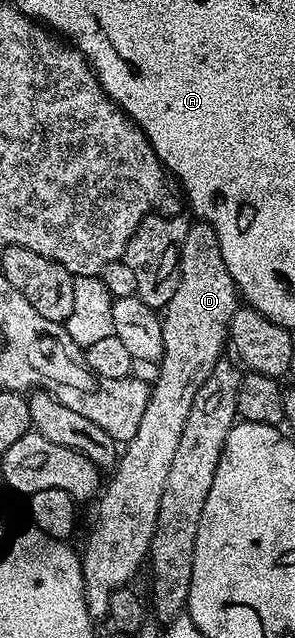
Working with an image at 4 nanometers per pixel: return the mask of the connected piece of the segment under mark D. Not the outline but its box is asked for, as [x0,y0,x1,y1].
[81,221,241,620]

